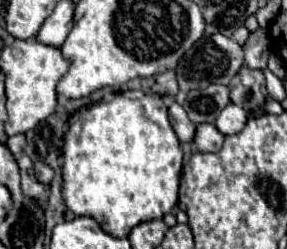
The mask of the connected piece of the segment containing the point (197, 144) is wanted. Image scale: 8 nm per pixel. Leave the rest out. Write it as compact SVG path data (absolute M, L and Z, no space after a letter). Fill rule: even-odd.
M212 124L196 126L194 148L198 152L218 152L218 148L222 148L222 142L224 142L224 136Z

